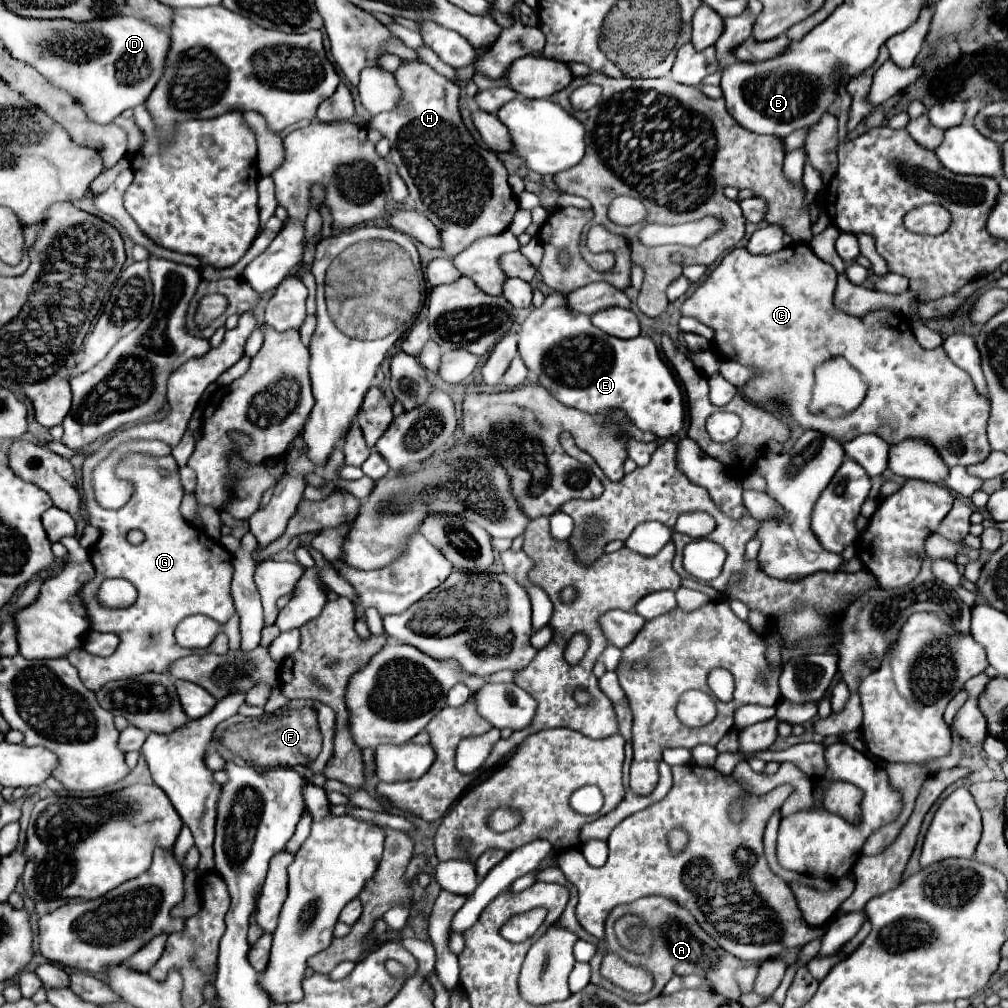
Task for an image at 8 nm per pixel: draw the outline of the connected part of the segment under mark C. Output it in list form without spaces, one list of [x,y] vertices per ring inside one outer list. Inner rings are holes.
[[[807,244],[787,246],[771,256],[753,256],[747,248],[731,250],[709,278],[685,300],[683,316],[693,316],[715,330],[715,348],[721,358],[737,360],[753,368],[757,374],[745,384],[743,394],[759,406],[769,400],[783,402],[805,430],[819,430],[841,442],[853,440],[859,434],[877,434],[889,444],[905,438],[927,438],[943,456],[947,466],[971,466],[983,462],[991,454],[987,440],[989,402],[983,400],[961,368],[957,368],[943,348],[923,350],[909,326],[909,320],[887,310],[871,312],[863,318],[849,316],[831,304],[831,290],[835,292],[837,272],[823,262]],[[831,358],[845,358],[867,384],[867,394],[859,408],[849,414],[811,412],[809,400],[813,390],[813,372]]]

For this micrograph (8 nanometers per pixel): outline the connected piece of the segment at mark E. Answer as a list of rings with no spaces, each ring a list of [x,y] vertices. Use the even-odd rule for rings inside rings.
[[[553,292],[545,296],[543,306],[531,310],[521,326],[519,356],[537,382],[565,406],[591,414],[621,408],[639,430],[649,430],[659,438],[677,434],[683,426],[681,390],[653,340],[647,336],[631,340],[607,336],[591,324],[587,314],[567,306],[567,294]]]

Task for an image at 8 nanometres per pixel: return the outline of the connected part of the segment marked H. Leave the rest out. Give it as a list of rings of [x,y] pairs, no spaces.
[[[401,60],[401,66],[393,72],[401,96],[399,104],[391,112],[381,112],[369,122],[369,130],[381,132],[383,138],[391,142],[391,158],[397,166],[399,176],[409,188],[409,196],[415,202],[415,210],[425,214],[437,228],[443,240],[443,252],[451,260],[461,250],[465,250],[473,240],[481,236],[493,236],[507,230],[515,212],[517,198],[507,184],[507,170],[495,152],[475,144],[469,130],[461,122],[459,114],[459,86],[445,76],[437,74],[431,66],[423,62]]]

